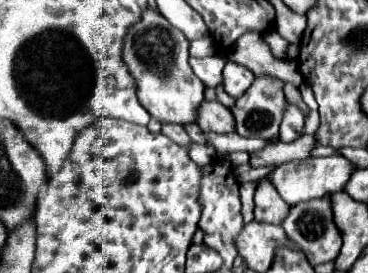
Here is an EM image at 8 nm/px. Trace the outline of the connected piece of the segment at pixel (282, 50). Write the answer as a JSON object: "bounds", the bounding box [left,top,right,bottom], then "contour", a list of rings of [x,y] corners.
{"bounds":[264,29,288,61],"contour":[[[274,29],[272,31],[268,31],[268,33],[264,33],[264,41],[272,47],[272,53],[280,59],[280,61],[288,61],[288,41],[284,41]]]}

